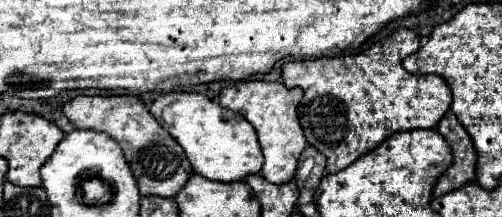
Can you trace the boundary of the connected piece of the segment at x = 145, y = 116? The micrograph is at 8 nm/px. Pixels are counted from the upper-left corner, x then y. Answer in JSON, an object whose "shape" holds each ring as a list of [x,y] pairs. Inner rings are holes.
{"shape":[[[79,95],[63,105],[63,115],[77,129],[109,133],[123,147],[143,197],[147,195],[175,197],[187,183],[189,175],[193,173],[191,165],[187,163],[187,157],[183,155],[183,149],[165,133],[165,129],[147,111],[145,103],[135,95],[115,95],[115,97]]]}

